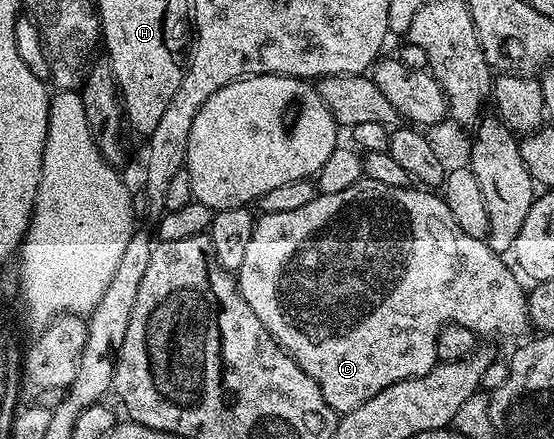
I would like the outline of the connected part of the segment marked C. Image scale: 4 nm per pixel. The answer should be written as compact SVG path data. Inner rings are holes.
M361 178L356 184L336 194L317 194L299 210L290 210L287 214L261 215L250 234L246 255L242 258L238 287L250 310L258 314L262 326L266 326L266 330L270 330L270 334L288 351L294 362L298 362L298 366L302 366L302 370L306 370L306 374L314 378L314 382L322 390L322 398L326 398L330 407L337 414L343 414L350 410L358 410L362 402L370 402L374 394L382 394L382 390L398 382L425 376L438 362L436 343L443 328L452 325L468 328L480 338L520 336L524 331L529 331L526 288L520 285L521 277L515 271L512 273L504 260L507 259L501 253L495 252L484 240L470 238L470 234L462 234L462 230L458 230L458 222L454 222L454 214L450 214L450 206L446 206L443 195L432 190L421 190L416 186L399 188Z

